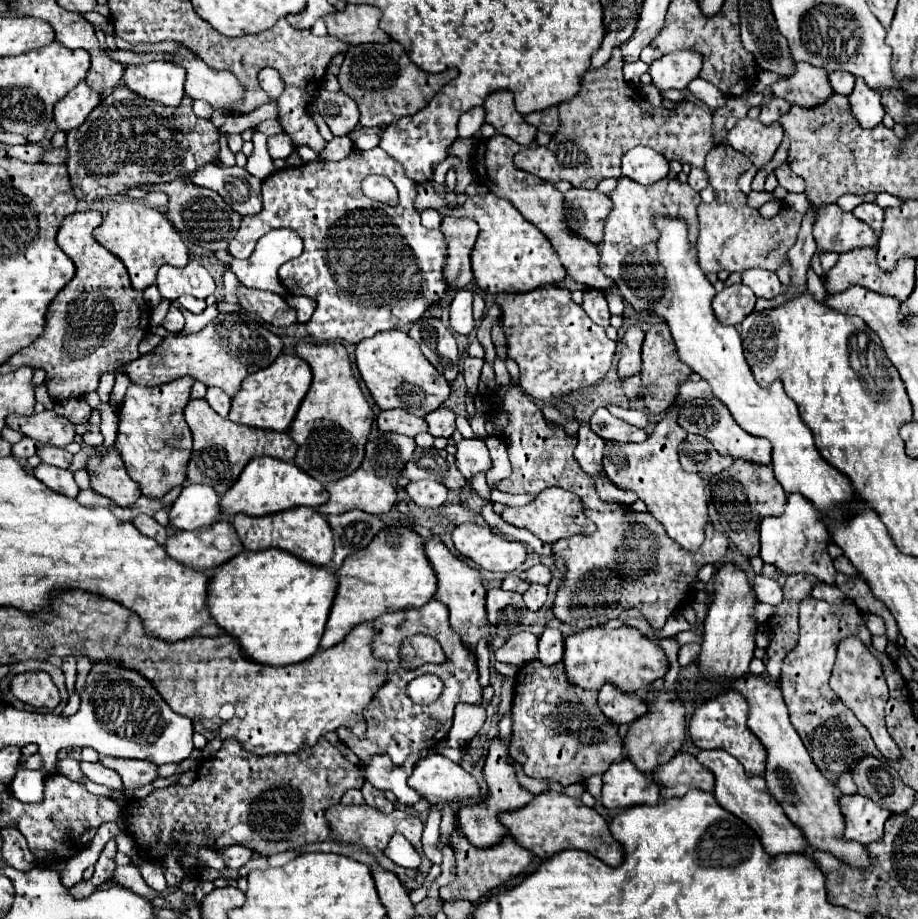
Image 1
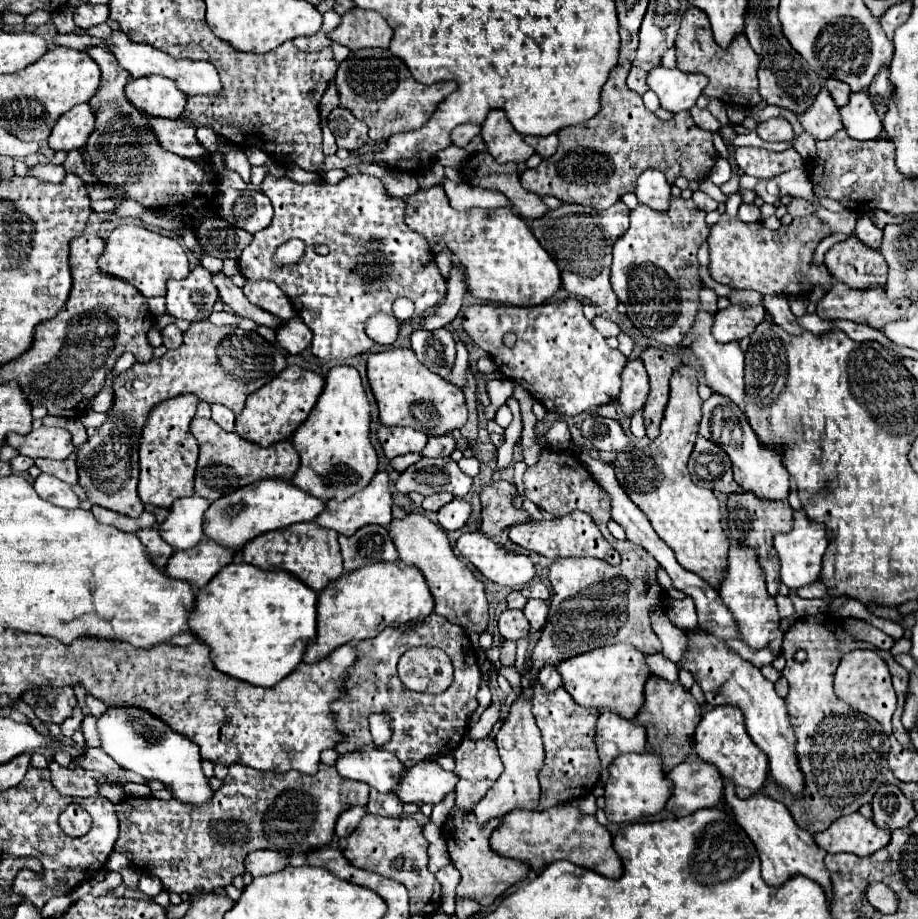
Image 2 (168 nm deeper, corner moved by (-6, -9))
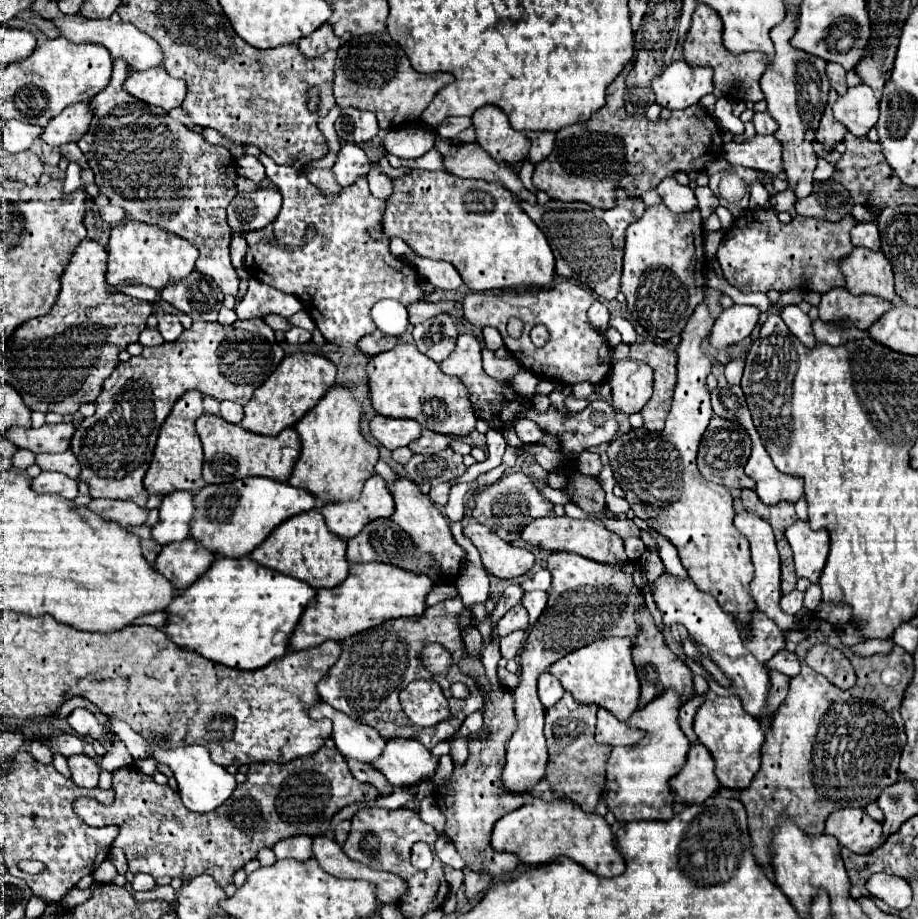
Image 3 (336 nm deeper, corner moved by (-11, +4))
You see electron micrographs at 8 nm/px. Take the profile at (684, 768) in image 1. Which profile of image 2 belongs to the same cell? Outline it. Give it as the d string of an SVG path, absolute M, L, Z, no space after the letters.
M688 758L668 772L674 782L674 794L666 804L666 810L674 816L688 816L702 808L716 808L722 800L724 778L716 766Z

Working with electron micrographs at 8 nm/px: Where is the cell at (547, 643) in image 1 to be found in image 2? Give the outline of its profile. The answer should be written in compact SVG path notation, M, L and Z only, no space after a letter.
M544 666L538 674L538 682L546 692L554 692L558 686L562 686L562 678L556 670L556 666Z

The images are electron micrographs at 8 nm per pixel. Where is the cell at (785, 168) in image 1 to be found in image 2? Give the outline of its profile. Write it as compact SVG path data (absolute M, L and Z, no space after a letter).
M796 198L796 200L792 200L792 204L788 206L788 212L790 212L794 218L812 216L812 214L814 214L814 204L812 204L812 202L808 202L808 200Z

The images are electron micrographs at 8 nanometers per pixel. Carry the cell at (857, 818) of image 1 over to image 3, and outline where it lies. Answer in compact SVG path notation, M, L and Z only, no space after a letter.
M847 807L831 813L825 823L825 833L835 835L839 845L853 853L871 853L885 843L883 825L859 807Z

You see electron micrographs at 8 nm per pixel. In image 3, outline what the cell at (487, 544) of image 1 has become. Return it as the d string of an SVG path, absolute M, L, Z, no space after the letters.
M481 523L467 525L463 533L479 549L485 569L489 573L493 573L495 577L501 577L501 579L519 577L519 575L531 571L535 565L535 557L529 549L515 547L515 545L503 541L501 537L491 533L491 529L487 529Z

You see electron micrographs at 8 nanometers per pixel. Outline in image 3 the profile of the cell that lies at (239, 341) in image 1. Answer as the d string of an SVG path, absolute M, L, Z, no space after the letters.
M263 319L235 321L233 325L221 325L217 321L195 321L189 329L181 333L181 337L173 343L163 343L159 347L143 347L143 353L131 357L125 363L119 363L111 377L103 383L103 393L95 399L97 411L93 417L83 419L71 439L71 451L81 463L79 479L85 481L91 489L91 497L109 497L109 499L125 499L133 501L139 507L147 501L147 489L143 487L145 471L153 459L155 441L159 435L159 427L169 415L173 403L189 389L197 389L203 395L211 395L219 401L229 399L245 405L253 391L269 377L269 373L279 367L285 353L281 345L275 341L275 333L265 325Z

